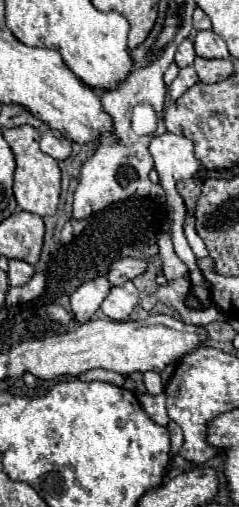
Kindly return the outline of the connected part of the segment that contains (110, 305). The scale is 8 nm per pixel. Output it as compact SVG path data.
M127 282L123 286L113 286L107 294L107 298L101 304L103 314L107 314L111 320L125 320L131 310L137 306L139 296L133 282Z

